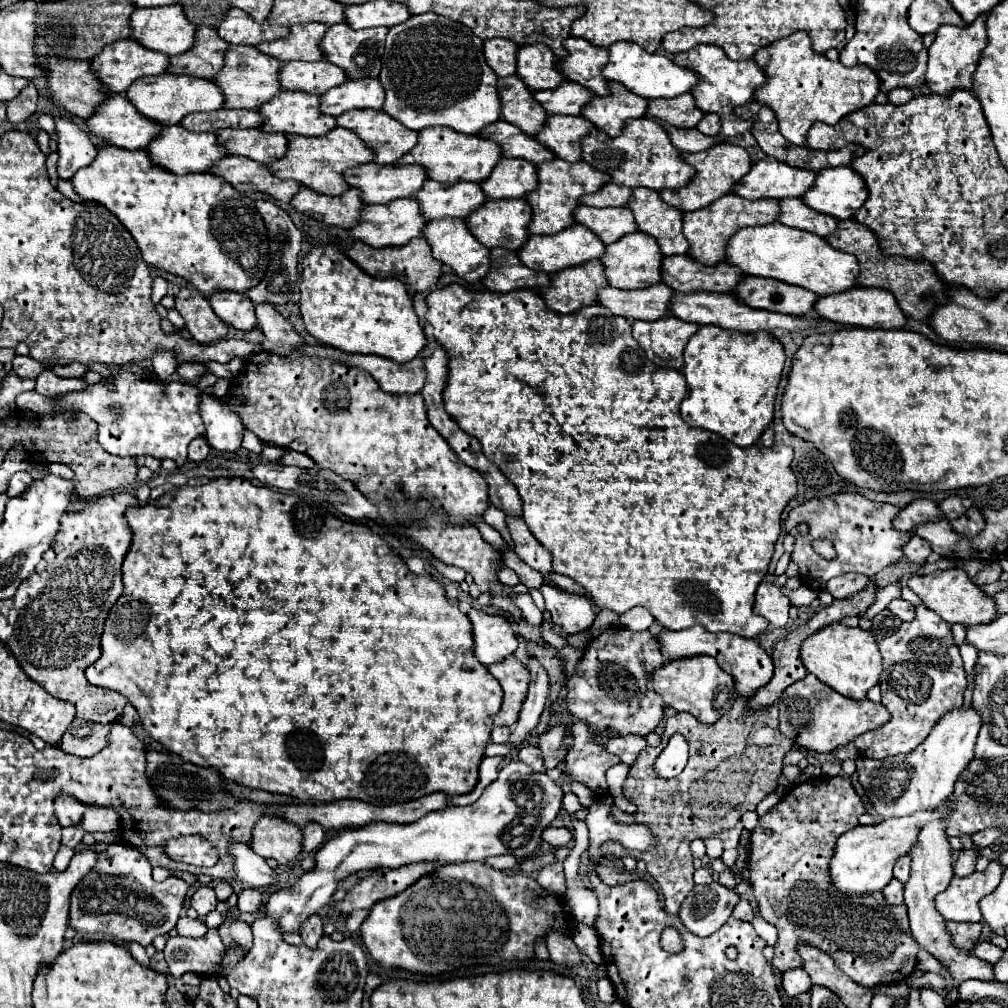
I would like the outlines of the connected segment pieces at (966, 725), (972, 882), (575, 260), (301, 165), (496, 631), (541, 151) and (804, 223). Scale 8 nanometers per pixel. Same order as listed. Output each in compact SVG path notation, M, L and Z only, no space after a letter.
M955 709L947 713L929 733L927 741L921 743L915 751L907 755L887 757L883 761L877 759L857 759L857 775L859 783L867 793L867 801L871 803L871 813L877 817L903 817L913 815L917 811L933 811L939 807L952 810L951 795L957 777L961 777L963 769L967 769L973 759L973 747L981 729L979 713L971 709Z
M991 861L983 873L975 871L969 877L953 877L949 889L935 897L935 909L945 921L981 921L979 899L993 893L999 885L1003 869L997 861Z
M575 223L557 235L529 235L529 241L523 245L523 249L517 253L519 259L535 269L535 271L545 271L545 273L557 273L561 269L573 267L573 265L583 265L585 261L601 259L605 255L607 245L591 231L585 229L581 223Z
M335 127L331 133L323 137L289 137L287 153L273 165L269 165L269 169L277 173L277 177L281 179L295 179L319 193L341 195L347 189L351 189L351 185L345 181L345 169L369 163L373 161L373 157L373 151L369 149L369 145L365 145L365 141L357 137L357 133Z
M471 609L467 617L473 623L475 657L485 665L503 661L517 649L517 635L513 625L503 615L489 615L481 609Z
M501 119L495 121L493 125L485 127L479 135L499 143L503 149L503 157L519 157L519 159L527 159L535 165L557 159L553 155L553 151L545 149L545 145L537 143L535 137L521 133L521 129L517 129L515 125L509 125L507 121L501 121Z
M781 199L781 215L779 223L803 229L809 233L817 233L819 237L829 237L833 229L837 229L839 221L835 217L827 217L823 213L817 213L815 209L809 209L801 199Z

